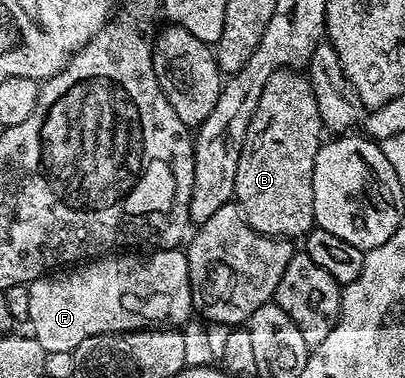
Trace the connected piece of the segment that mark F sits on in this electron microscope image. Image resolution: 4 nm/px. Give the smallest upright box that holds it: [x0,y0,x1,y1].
[29,249,194,356]

